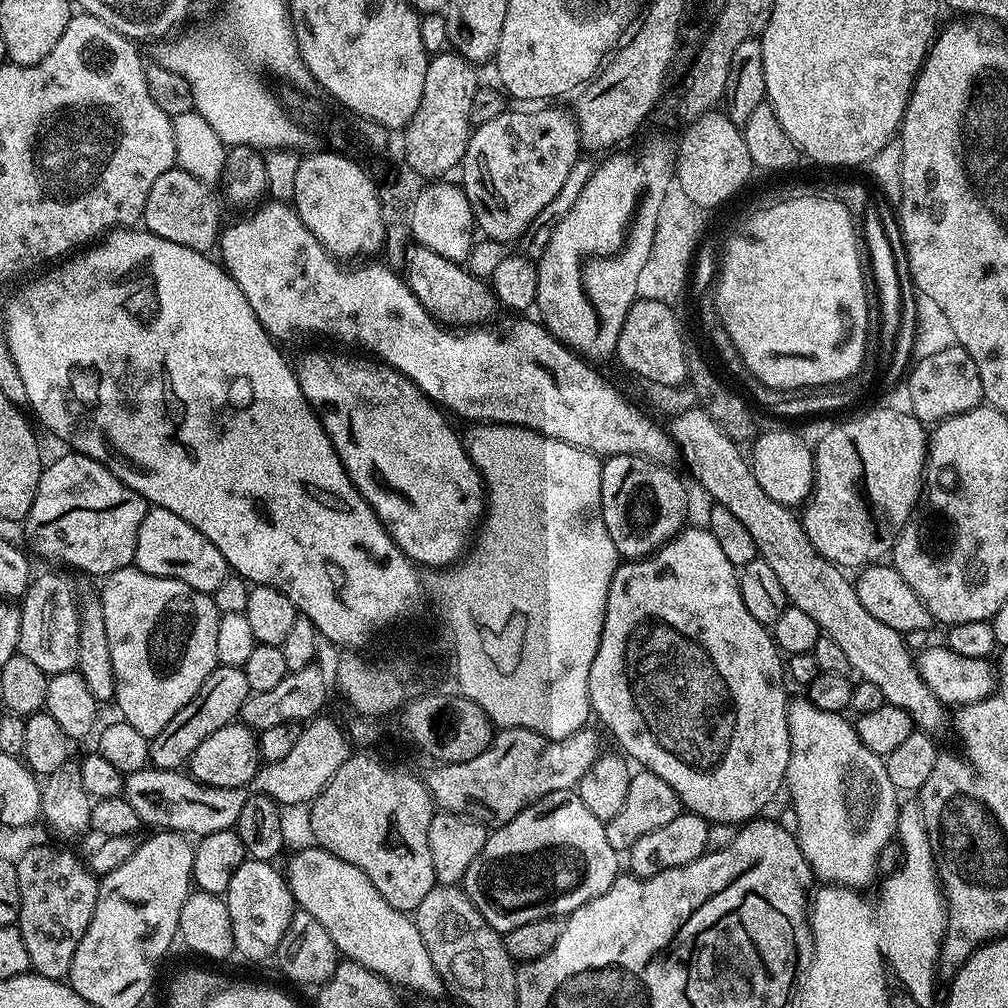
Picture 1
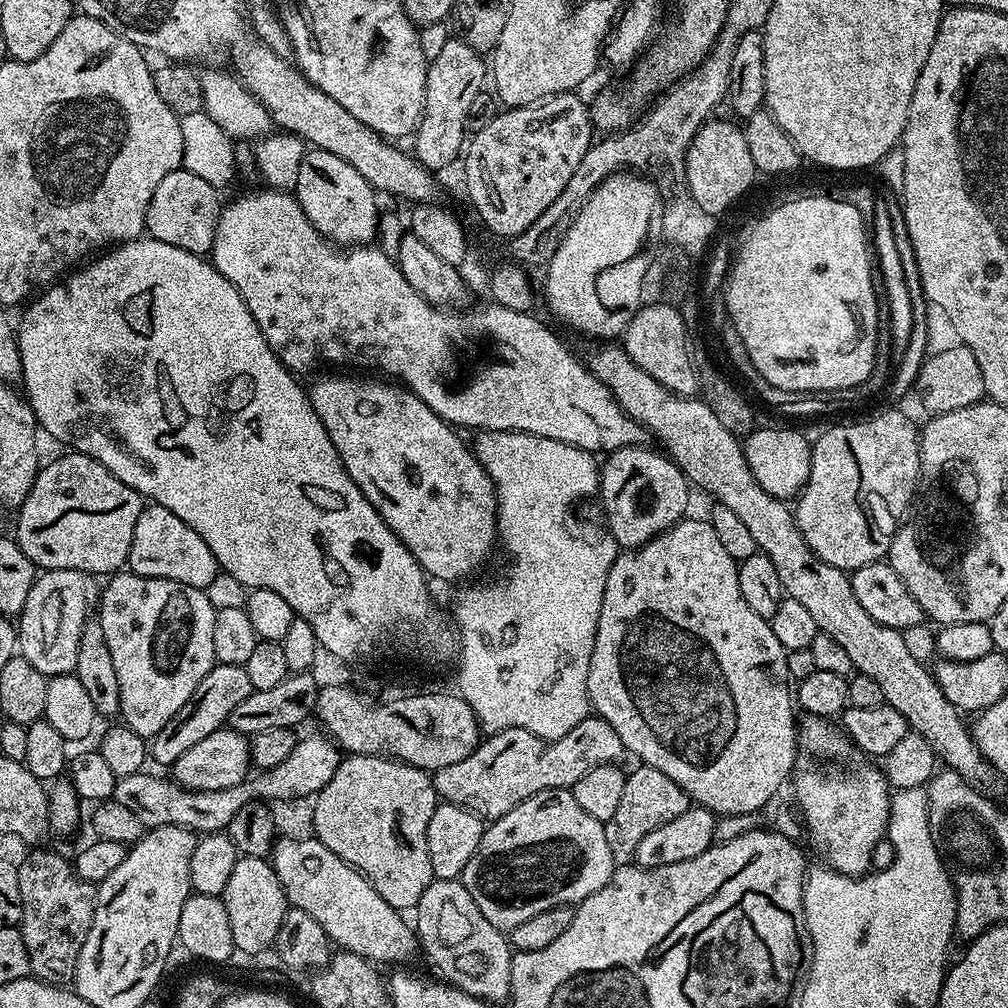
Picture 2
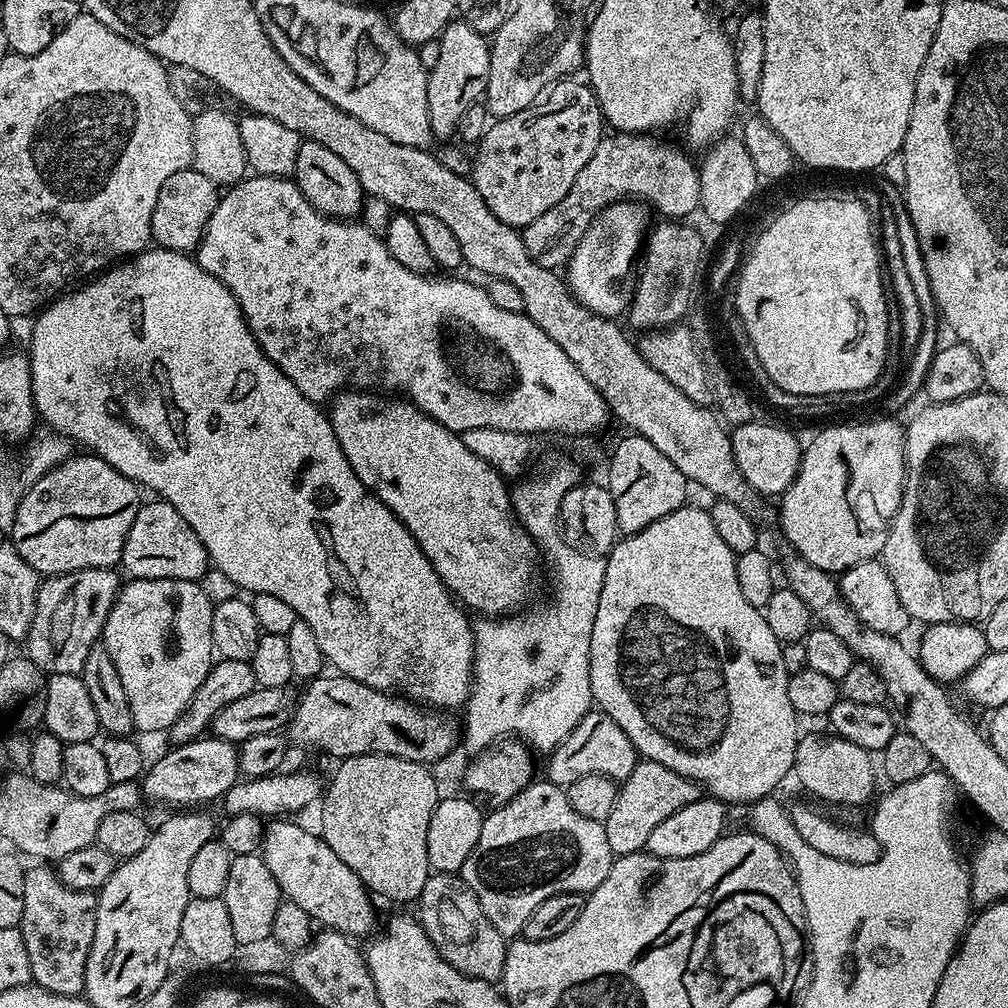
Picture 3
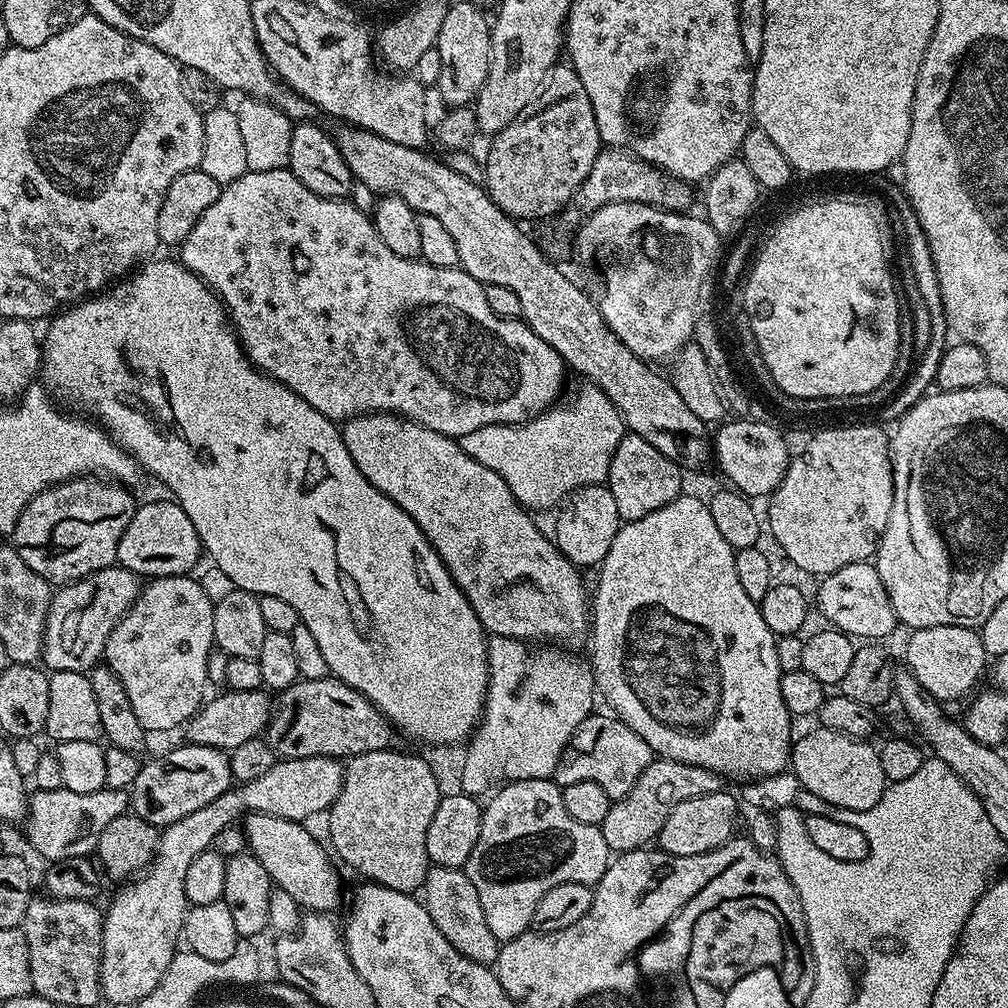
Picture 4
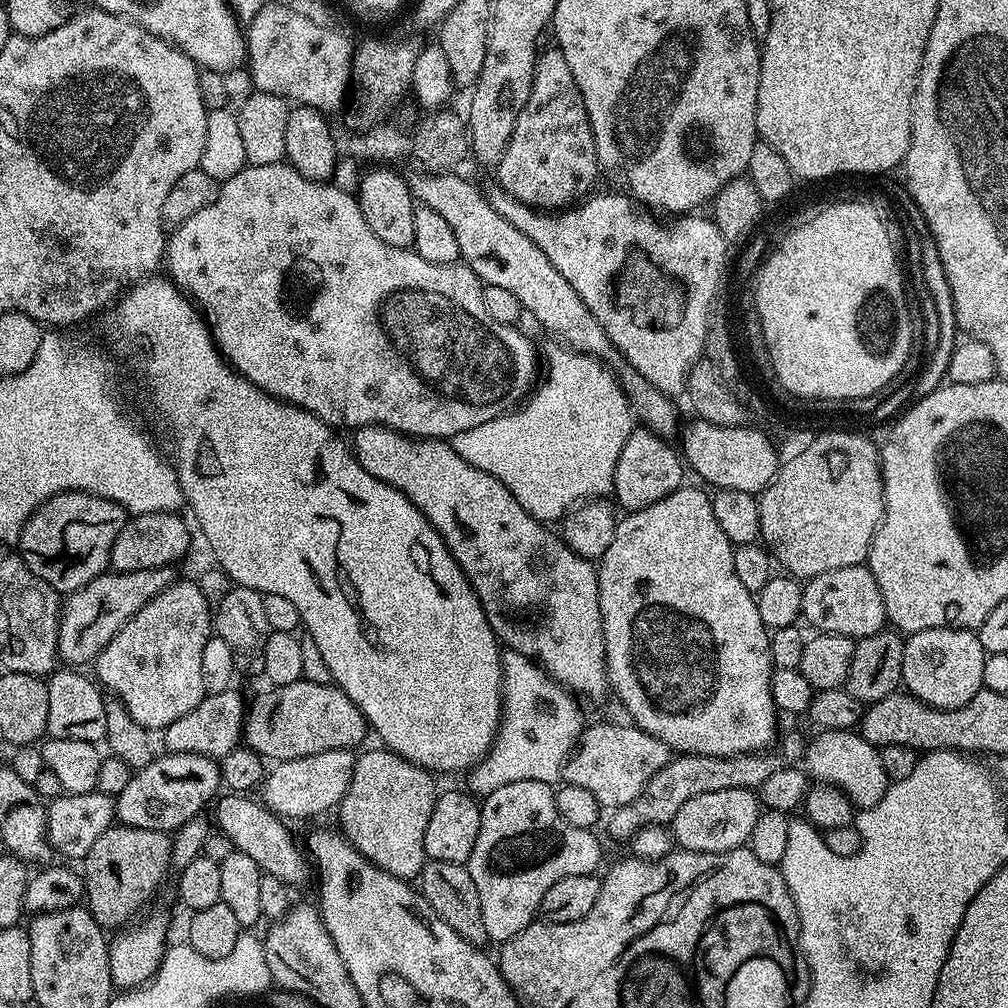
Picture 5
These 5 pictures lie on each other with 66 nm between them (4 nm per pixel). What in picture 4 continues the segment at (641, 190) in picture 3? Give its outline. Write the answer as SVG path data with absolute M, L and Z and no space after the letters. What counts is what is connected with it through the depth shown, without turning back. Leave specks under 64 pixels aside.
M606 148L595 159L587 178L575 191L571 202L559 213L556 220L558 232L562 236L567 233L568 236L573 235L586 217L614 202L637 201L665 211L684 212L691 209L688 208L692 204L691 188L693 187L687 181L678 180L661 169L655 169L623 149Z

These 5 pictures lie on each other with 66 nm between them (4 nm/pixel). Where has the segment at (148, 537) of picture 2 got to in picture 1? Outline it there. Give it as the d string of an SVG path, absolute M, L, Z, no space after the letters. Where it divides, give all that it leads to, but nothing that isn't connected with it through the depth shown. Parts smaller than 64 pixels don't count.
M149 507L142 518L136 543L135 567L151 576L169 576L171 580L181 580L199 592L212 594L230 576L228 563L222 558L218 546L210 542L190 522L178 518L165 508Z

